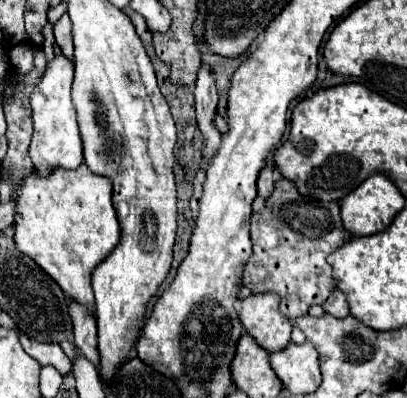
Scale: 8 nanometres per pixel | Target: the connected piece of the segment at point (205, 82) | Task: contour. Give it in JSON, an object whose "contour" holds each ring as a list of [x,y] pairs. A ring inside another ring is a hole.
{"contour":[[[201,64],[199,72],[197,72],[195,106],[197,106],[197,124],[199,124],[201,132],[205,134],[203,156],[205,156],[205,162],[209,162],[219,146],[221,134],[213,126],[213,116],[215,116],[215,106],[217,106],[217,88],[215,88],[215,80],[211,76],[211,68],[207,64]]]}

